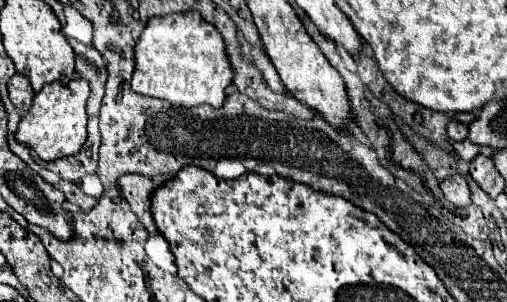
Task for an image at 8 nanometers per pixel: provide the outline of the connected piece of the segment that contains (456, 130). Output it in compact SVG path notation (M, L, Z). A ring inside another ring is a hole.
M451 121L447 125L447 135L449 135L451 141L461 141L461 139L467 137L467 125L463 125L459 121Z

